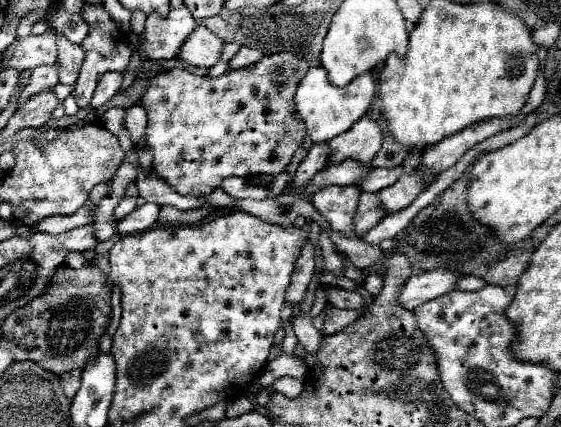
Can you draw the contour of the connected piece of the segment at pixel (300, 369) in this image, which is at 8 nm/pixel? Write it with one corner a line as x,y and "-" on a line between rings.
285,353
273,361
267,361
263,365
263,369
259,371
259,385
261,387
269,387
275,379
279,377
285,377
285,375
291,375
291,377
297,377
297,379
303,379
307,373
307,365
303,361
297,361
297,359
291,359
287,357

